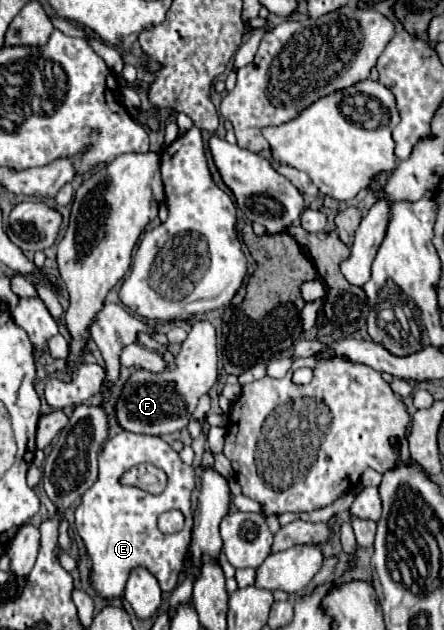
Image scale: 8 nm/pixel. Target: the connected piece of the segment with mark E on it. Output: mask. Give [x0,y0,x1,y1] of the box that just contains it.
[75,432,195,598]

